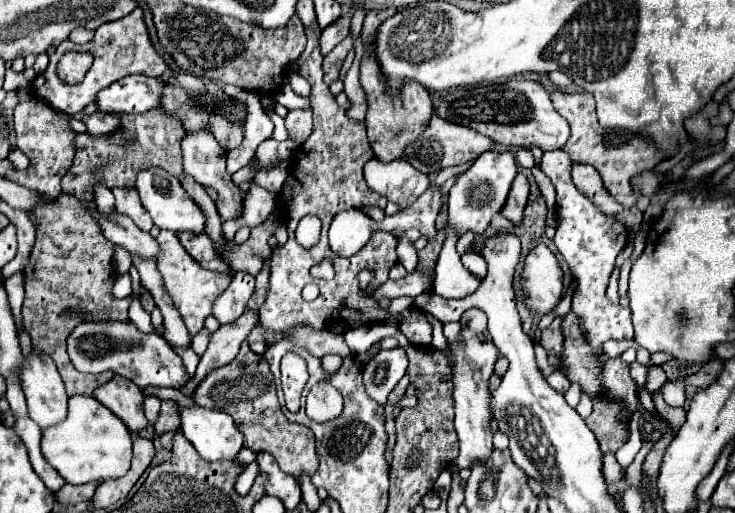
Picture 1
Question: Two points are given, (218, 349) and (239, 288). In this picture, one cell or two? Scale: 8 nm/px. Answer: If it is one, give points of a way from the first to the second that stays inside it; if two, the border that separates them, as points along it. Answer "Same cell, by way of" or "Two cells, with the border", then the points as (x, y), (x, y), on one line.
Two cells, with the border (221, 326), (234, 323), (234, 321), (238, 319), (238, 317), (240, 317), (240, 315), (242, 315), (242, 313), (245, 313), (247, 310)

